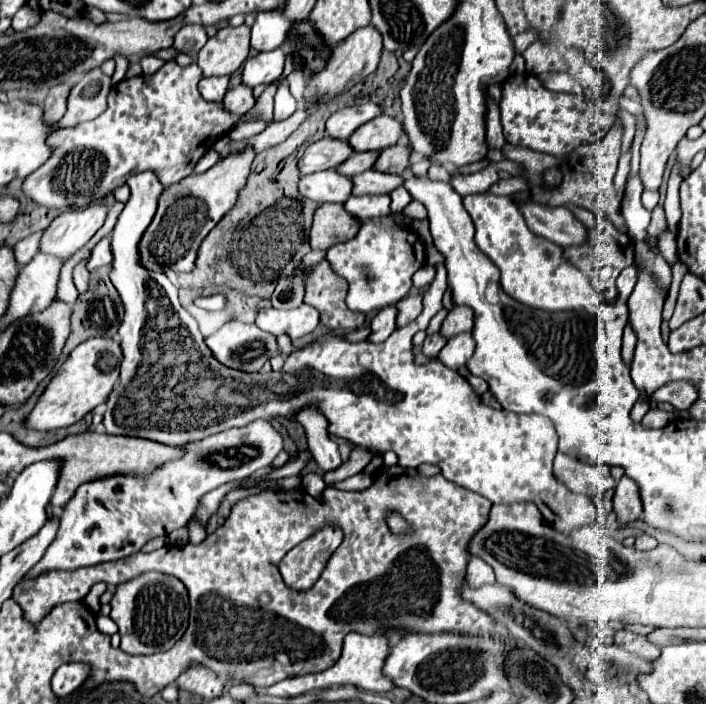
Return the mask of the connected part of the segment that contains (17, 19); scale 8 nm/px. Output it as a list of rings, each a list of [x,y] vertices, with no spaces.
[[[26,4],[12,18],[11,27],[17,32],[24,31],[37,24],[40,19],[41,13],[33,10]]]

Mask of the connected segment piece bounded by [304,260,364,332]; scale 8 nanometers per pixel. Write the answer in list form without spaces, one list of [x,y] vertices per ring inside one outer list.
[[[320,262],[308,276],[304,302],[320,312],[320,324],[334,332],[356,330],[364,324],[364,314],[352,312],[344,298],[348,284],[342,276],[328,268],[328,262]]]

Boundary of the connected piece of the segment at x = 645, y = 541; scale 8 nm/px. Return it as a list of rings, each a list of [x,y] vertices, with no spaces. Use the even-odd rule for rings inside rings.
[[[642,534],[642,536],[638,536],[636,538],[636,542],[634,542],[634,548],[636,550],[652,550],[652,548],[656,548],[658,546],[658,540],[654,538],[654,536],[650,536],[650,534]]]

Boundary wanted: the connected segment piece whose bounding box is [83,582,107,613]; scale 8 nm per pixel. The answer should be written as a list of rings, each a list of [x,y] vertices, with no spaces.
[[[104,582],[95,584],[83,599],[83,603],[93,612],[99,612],[101,607],[101,604],[99,603],[99,598],[106,591],[106,589],[107,585]]]

